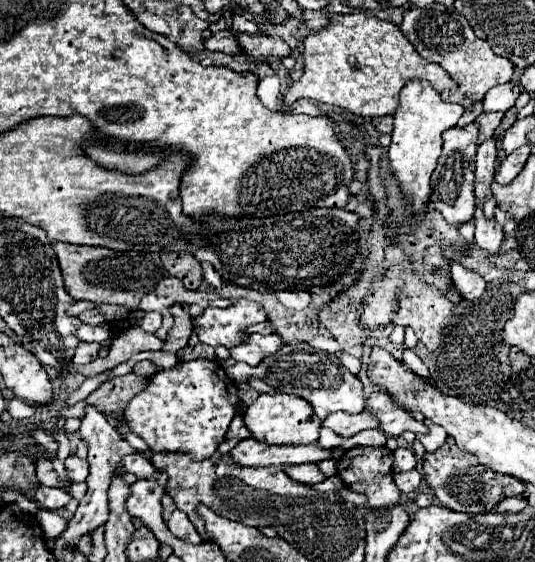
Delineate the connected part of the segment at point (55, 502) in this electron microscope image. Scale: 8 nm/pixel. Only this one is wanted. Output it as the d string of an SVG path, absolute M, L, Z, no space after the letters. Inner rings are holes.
M40 485L36 489L34 499L38 501L40 507L60 509L60 507L64 507L70 501L70 495L64 489L60 489L60 487L44 487L44 485Z

